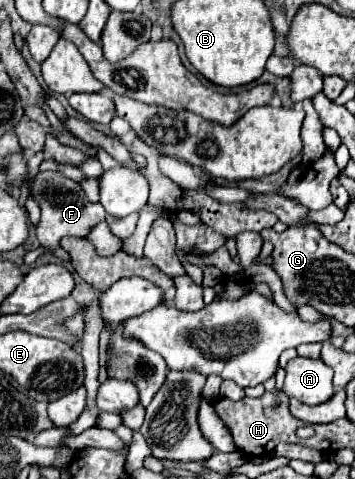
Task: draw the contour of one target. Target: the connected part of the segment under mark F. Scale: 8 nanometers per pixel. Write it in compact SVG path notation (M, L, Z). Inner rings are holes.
M45 171L39 173L31 183L31 193L41 205L41 221L35 227L37 239L41 247L45 247L51 255L55 255L62 262L70 262L69 254L60 245L61 237L73 235L73 237L85 237L93 225L106 219L106 211L100 202L92 203L85 197L81 187L67 179L65 175L57 171Z

